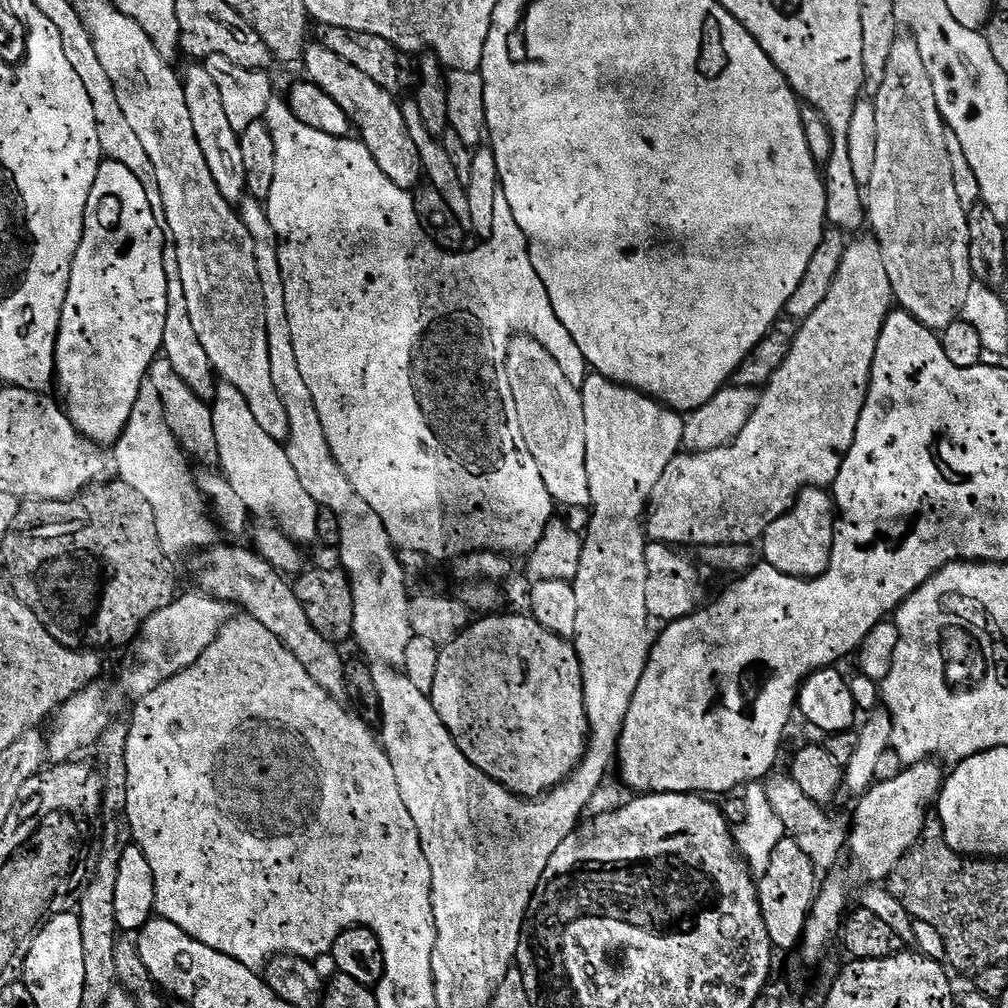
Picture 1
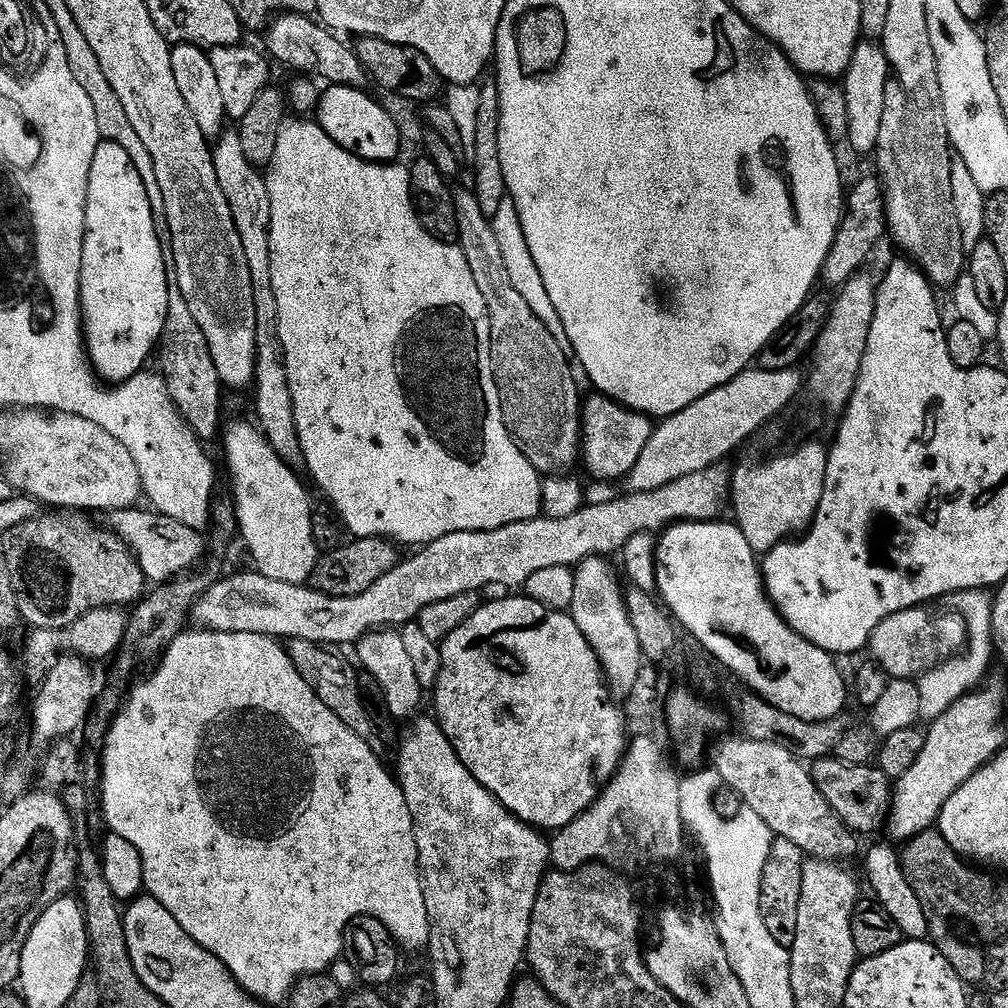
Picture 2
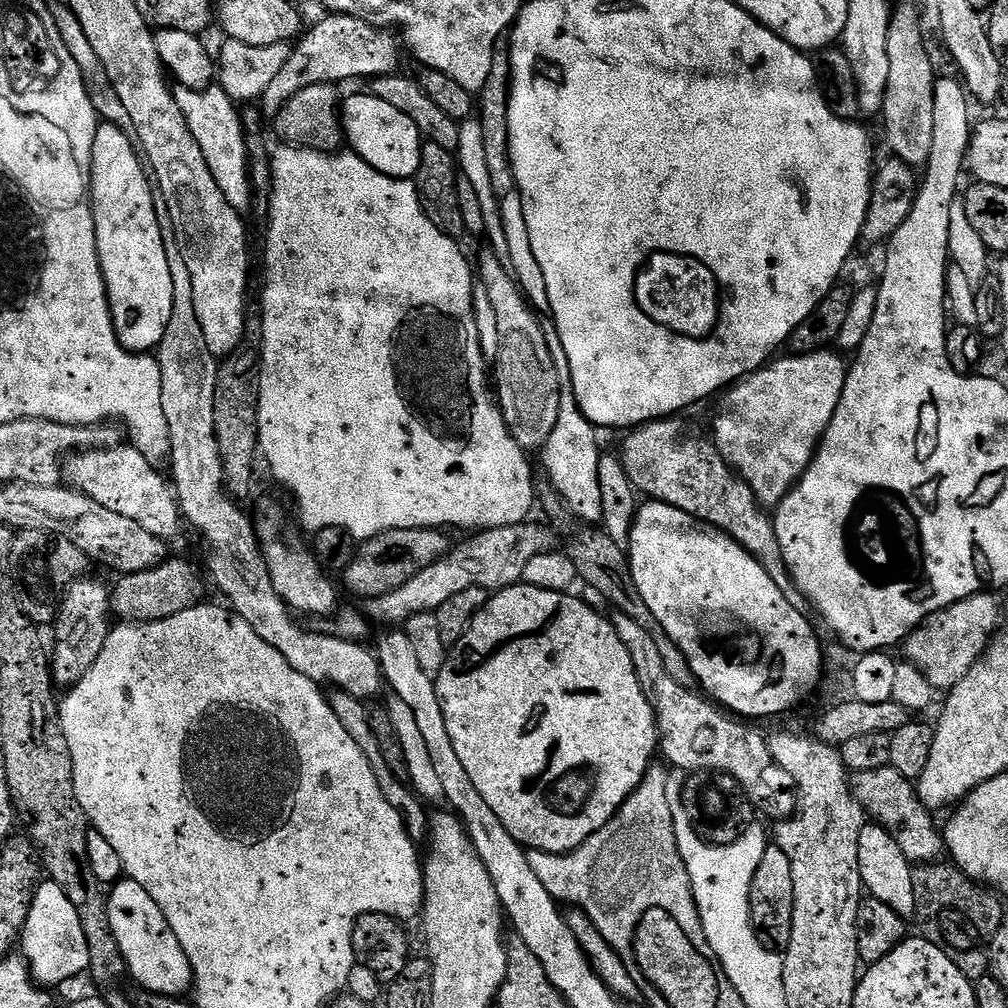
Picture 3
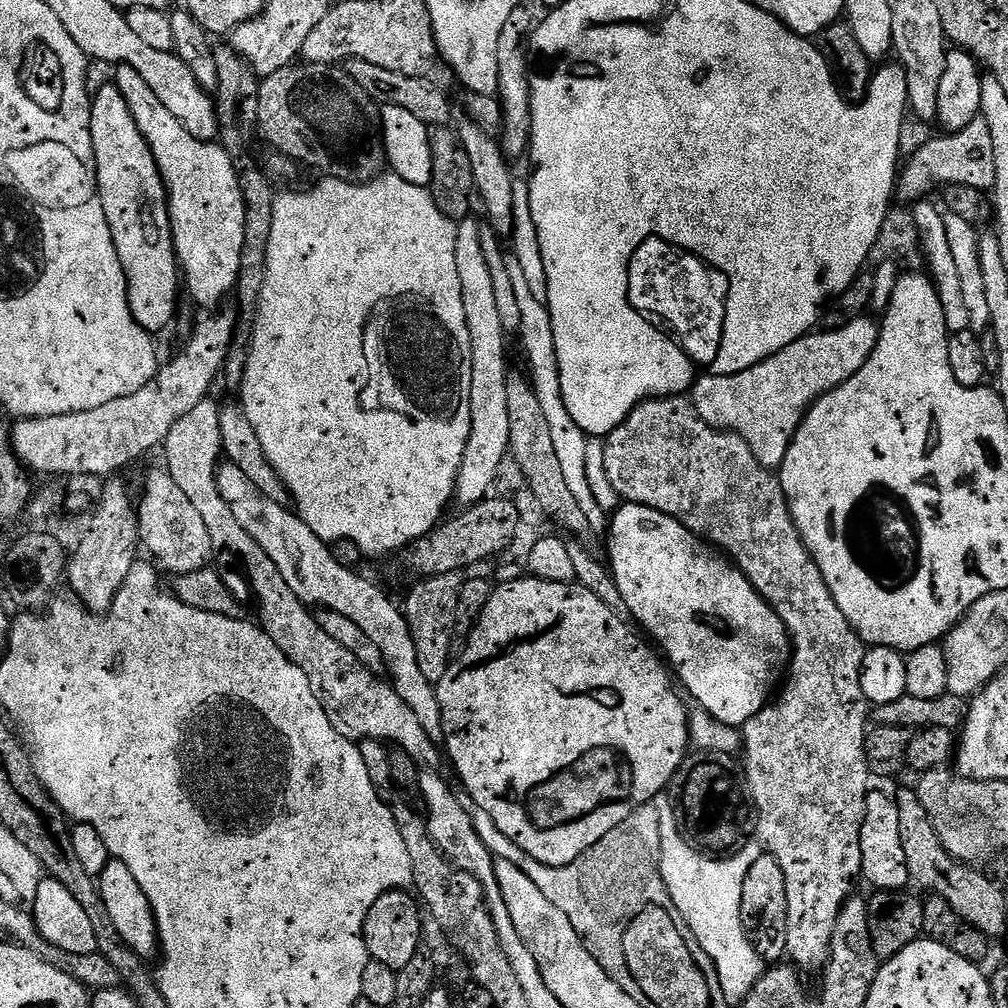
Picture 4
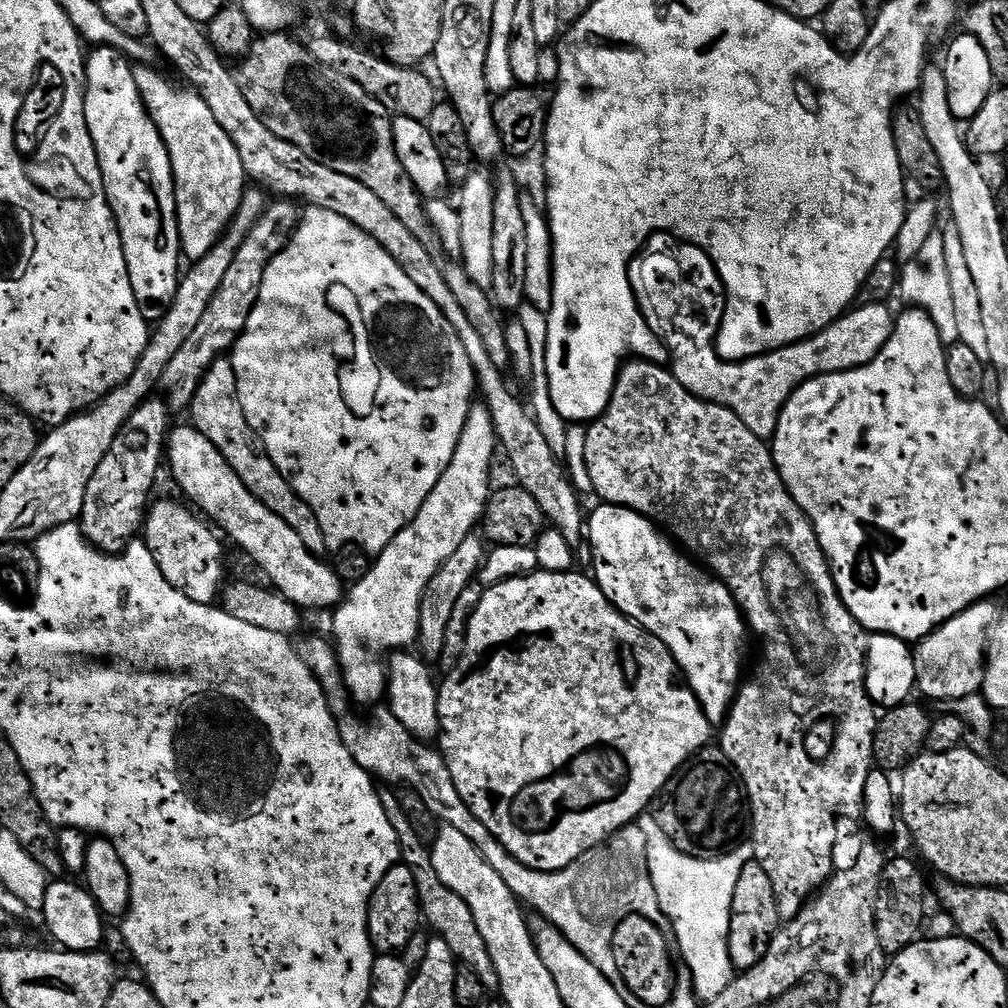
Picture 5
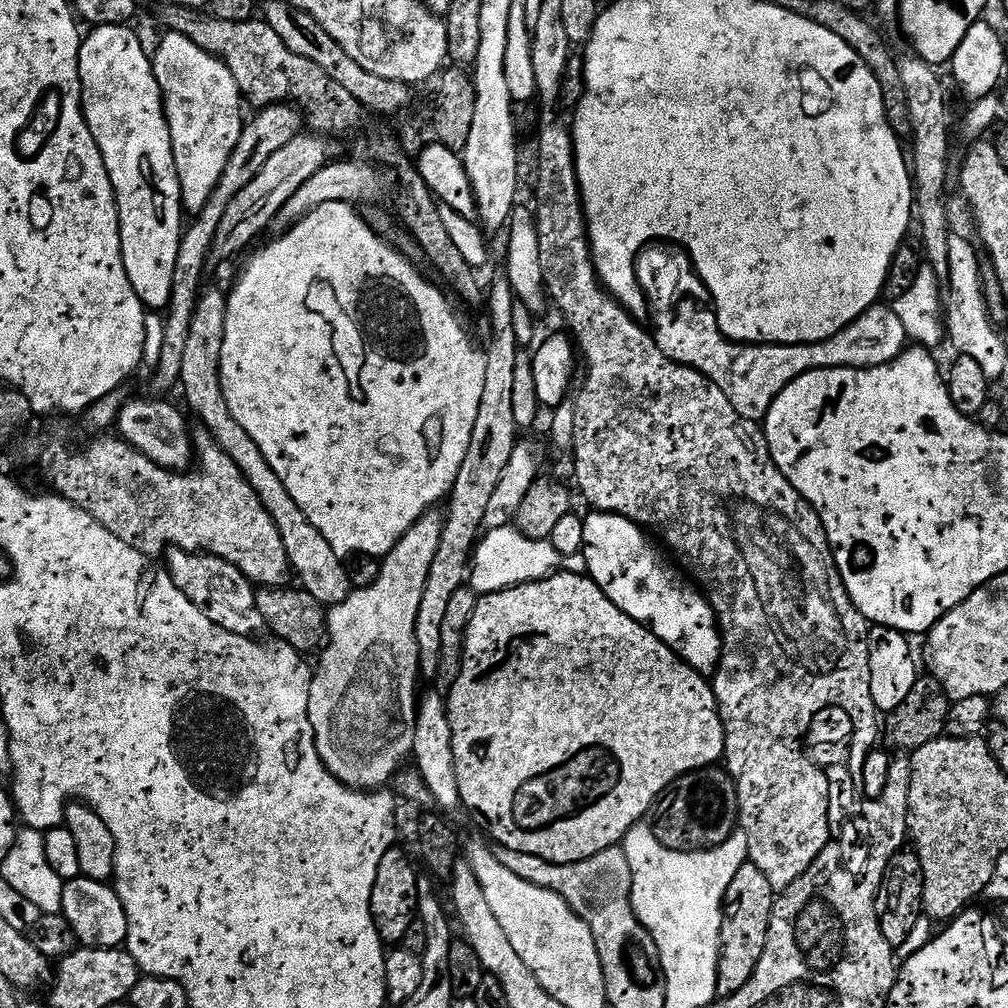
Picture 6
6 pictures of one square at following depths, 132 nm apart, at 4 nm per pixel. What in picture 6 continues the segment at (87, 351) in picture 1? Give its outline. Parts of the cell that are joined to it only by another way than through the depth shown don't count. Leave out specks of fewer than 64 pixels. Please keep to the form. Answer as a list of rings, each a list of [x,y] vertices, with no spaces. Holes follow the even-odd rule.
[[[123,24],[96,26],[80,45],[80,102],[98,142],[120,215],[122,262],[145,309],[167,309],[174,290],[174,262],[182,235],[180,183],[174,166],[164,99],[154,78],[152,56]]]

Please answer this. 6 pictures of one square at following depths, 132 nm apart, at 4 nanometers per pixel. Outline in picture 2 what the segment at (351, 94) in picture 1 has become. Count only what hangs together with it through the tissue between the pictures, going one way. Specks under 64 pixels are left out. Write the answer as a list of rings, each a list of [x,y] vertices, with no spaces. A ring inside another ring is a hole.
[[[285,12],[277,15],[268,26],[266,52],[273,61],[281,60],[282,63],[297,68],[300,71],[297,73],[300,74],[317,72],[317,74],[312,74],[319,77],[321,81],[326,80],[324,82],[329,85],[360,88],[364,84],[362,83],[363,80],[366,80],[364,63],[356,57],[355,51],[349,45],[347,48],[340,41],[343,39],[335,31],[329,30],[319,19],[313,18],[311,15],[303,16],[297,12]]]

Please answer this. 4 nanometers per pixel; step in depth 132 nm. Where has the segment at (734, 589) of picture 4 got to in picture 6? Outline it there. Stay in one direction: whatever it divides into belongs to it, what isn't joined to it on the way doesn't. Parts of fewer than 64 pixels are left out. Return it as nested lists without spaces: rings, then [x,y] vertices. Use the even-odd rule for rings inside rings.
[[[593,511],[591,515],[583,517],[582,555],[587,575],[604,591],[606,598],[618,606],[618,610],[645,628],[652,629],[652,633],[694,671],[715,673],[720,665],[722,633],[716,613],[707,599],[679,571],[676,573],[664,561],[665,553],[660,553],[648,541],[649,533],[640,525],[612,512]]]

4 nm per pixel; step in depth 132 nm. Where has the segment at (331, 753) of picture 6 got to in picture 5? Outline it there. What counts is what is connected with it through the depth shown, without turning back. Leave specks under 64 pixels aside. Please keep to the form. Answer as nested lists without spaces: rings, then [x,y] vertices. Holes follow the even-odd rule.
[[[483,402],[473,403],[468,411],[466,426],[458,438],[454,458],[450,458],[450,466],[446,466],[442,478],[438,478],[434,490],[430,490],[426,502],[422,502],[422,510],[418,510],[415,518],[393,538],[386,550],[378,553],[372,561],[370,574],[351,585],[350,595],[335,609],[337,612],[332,620],[331,635],[334,637],[340,669],[344,672],[344,685],[355,703],[356,700],[360,704],[376,704],[379,700],[381,703],[388,691],[388,657],[394,652],[411,649],[417,643],[420,634],[420,607],[430,578],[438,574],[446,558],[450,558],[450,554],[458,550],[458,545],[477,531],[476,523],[485,519],[488,502],[494,491],[492,463],[496,460],[496,452],[498,456],[496,427],[488,405]]]

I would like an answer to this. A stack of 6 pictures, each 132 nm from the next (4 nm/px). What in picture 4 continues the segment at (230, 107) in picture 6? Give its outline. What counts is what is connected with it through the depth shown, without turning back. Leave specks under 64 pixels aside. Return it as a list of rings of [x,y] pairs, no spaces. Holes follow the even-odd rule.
[[[125,64],[115,69],[114,83],[116,89],[126,98],[126,106],[130,106],[130,114],[134,114],[134,122],[146,138],[150,150],[154,154],[154,162],[164,180],[164,189],[168,191],[168,217],[172,223],[172,241],[176,247],[176,258],[179,271],[182,273],[182,284],[186,296],[204,310],[216,310],[225,303],[224,300],[233,295],[240,277],[242,266],[242,246],[246,238],[246,210],[242,202],[242,190],[236,177],[236,166],[231,156],[219,143],[199,140],[158,102],[158,94],[146,86],[142,74]]]

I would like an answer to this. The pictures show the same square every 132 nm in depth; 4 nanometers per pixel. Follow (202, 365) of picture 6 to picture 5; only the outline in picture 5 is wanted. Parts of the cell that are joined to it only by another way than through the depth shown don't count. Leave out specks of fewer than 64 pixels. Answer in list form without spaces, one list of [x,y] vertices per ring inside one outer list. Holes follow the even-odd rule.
[[[221,358],[210,366],[194,394],[191,412],[191,427],[197,428],[206,434],[206,438],[210,438],[210,442],[214,442],[218,454],[222,454],[238,478],[242,478],[246,490],[250,490],[250,494],[254,494],[254,498],[258,498],[266,510],[278,514],[278,518],[282,518],[282,522],[286,522],[286,526],[290,526],[290,530],[294,530],[294,534],[306,542],[306,550],[317,554],[327,553],[329,549],[322,534],[322,526],[318,523],[318,514],[314,514],[314,510],[302,502],[288,477],[281,474],[278,466],[274,466],[256,429],[250,426],[250,422],[246,422],[246,410],[242,410],[242,402],[238,398],[238,378],[234,374],[231,359]]]

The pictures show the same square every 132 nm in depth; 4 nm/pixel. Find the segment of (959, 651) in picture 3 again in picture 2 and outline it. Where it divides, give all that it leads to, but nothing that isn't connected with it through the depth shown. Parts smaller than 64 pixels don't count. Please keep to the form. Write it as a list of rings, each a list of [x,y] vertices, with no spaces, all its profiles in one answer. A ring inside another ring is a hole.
[[[927,607],[907,608],[902,610],[896,616],[891,616],[885,620],[883,624],[878,626],[878,630],[872,635],[872,643],[870,652],[873,652],[875,663],[893,680],[911,680],[919,681],[921,676],[932,672],[941,664],[948,663],[957,655],[956,652],[960,647],[965,647],[966,637],[968,635],[968,626],[964,623],[963,617],[955,610],[947,610],[948,612],[928,612]]]

